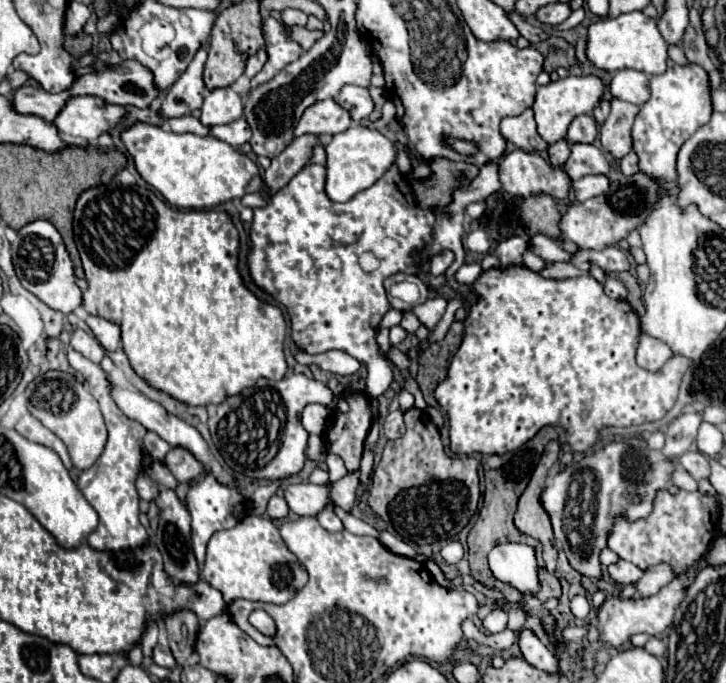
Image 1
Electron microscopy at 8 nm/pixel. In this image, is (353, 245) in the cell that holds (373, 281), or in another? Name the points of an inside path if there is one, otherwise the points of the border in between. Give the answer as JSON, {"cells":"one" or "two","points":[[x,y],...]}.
{"cells":"one","points":[[351,268]]}

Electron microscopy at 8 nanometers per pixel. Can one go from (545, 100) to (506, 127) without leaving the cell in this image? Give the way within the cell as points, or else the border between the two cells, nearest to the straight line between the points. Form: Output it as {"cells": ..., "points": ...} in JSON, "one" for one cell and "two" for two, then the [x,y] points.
{"cells":"two","points":[[532,107],[535,114],[535,121],[537,124],[538,134],[540,134],[540,136],[544,139],[544,142],[547,142],[549,145]]}

